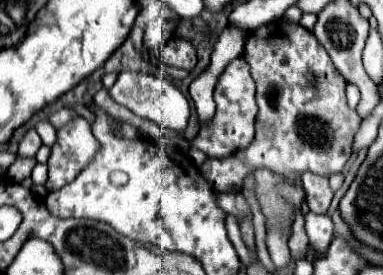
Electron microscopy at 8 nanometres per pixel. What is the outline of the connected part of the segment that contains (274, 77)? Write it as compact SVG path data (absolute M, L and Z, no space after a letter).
M276 20L266 24L246 38L246 46L242 52L248 58L252 78L256 80L256 136L252 144L240 156L228 158L212 158L202 164L204 178L220 192L240 192L240 182L252 168L268 168L284 176L296 176L304 172L316 172L320 176L330 176L334 172L342 172L344 164L350 158L350 146L356 130L360 128L360 116L348 108L346 104L346 80L336 72L330 56L316 40L312 32L302 28L300 24Z

